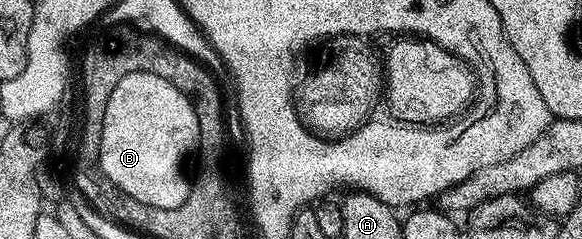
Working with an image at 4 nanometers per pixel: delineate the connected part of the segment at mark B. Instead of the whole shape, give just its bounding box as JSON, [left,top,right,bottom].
[99,73,199,209]

